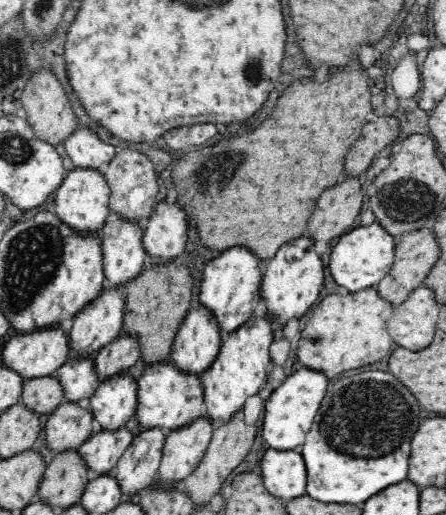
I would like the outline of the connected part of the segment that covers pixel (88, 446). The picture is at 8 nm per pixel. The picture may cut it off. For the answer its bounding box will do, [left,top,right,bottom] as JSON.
[76,425,133,475]

